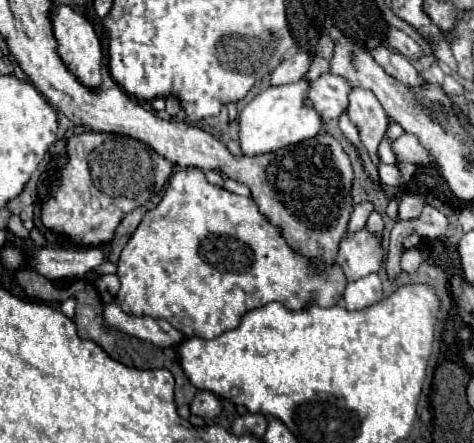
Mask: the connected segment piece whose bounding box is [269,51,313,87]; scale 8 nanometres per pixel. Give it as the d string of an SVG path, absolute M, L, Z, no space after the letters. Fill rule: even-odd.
M299 51L291 59L285 59L277 69L271 71L269 85L279 87L279 85L287 85L287 83L297 83L307 73L307 69L311 65L311 59L313 57L305 51Z

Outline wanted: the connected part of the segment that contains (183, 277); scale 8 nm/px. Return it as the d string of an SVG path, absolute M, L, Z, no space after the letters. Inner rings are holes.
M195 167L179 169L167 181L161 203L145 213L143 221L123 247L117 261L117 277L121 281L117 303L123 311L165 319L183 335L201 339L213 339L235 329L243 313L271 301L289 307L289 311L299 311L311 301L319 307L339 305L347 285L339 265L321 273L309 271L307 261L293 253L279 231L257 211L253 197L241 197L211 185L205 173Z

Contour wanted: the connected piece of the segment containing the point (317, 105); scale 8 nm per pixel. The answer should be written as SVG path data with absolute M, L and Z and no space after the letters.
M323 73L321 77L309 81L309 91L305 93L305 105L313 107L323 121L337 119L347 109L347 95L351 85L337 75Z

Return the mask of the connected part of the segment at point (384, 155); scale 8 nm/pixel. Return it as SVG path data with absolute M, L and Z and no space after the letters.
M383 137L383 141L379 143L379 159L382 163L393 163L395 161L395 155L393 155L393 147L391 147L391 139Z

